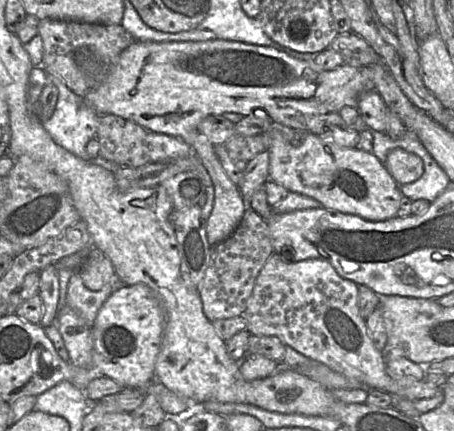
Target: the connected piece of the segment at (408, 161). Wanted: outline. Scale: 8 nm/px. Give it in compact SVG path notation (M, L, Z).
M402 148L389 152L385 167L400 186L419 180L424 173L423 160Z

